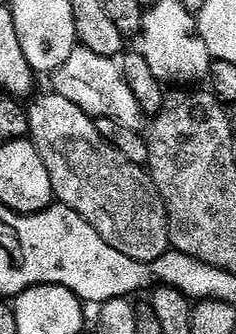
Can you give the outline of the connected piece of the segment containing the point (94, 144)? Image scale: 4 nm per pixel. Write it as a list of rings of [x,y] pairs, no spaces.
[[[64,93],[49,94],[30,105],[28,111],[29,138],[43,156],[56,201],[79,212],[123,256],[150,264],[162,258],[171,249],[169,217],[148,169],[131,164],[127,156],[99,136],[96,121],[71,104]]]

